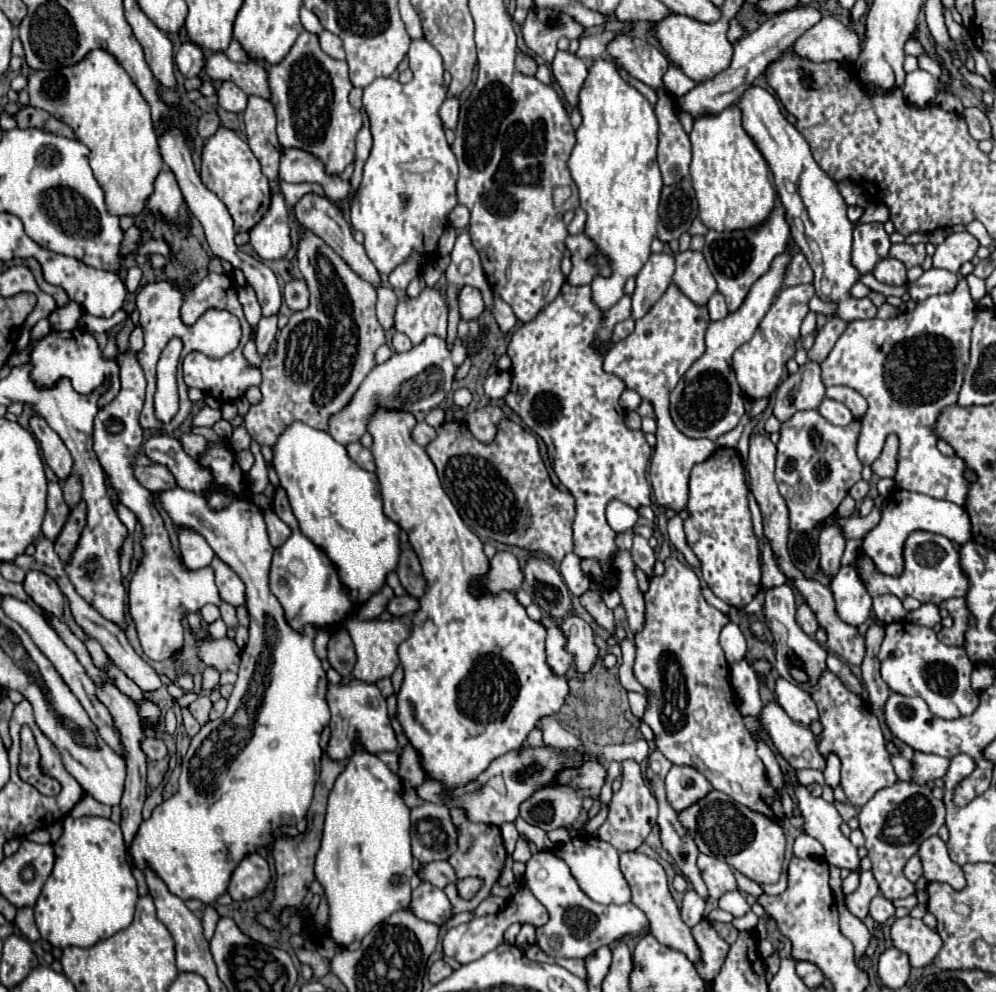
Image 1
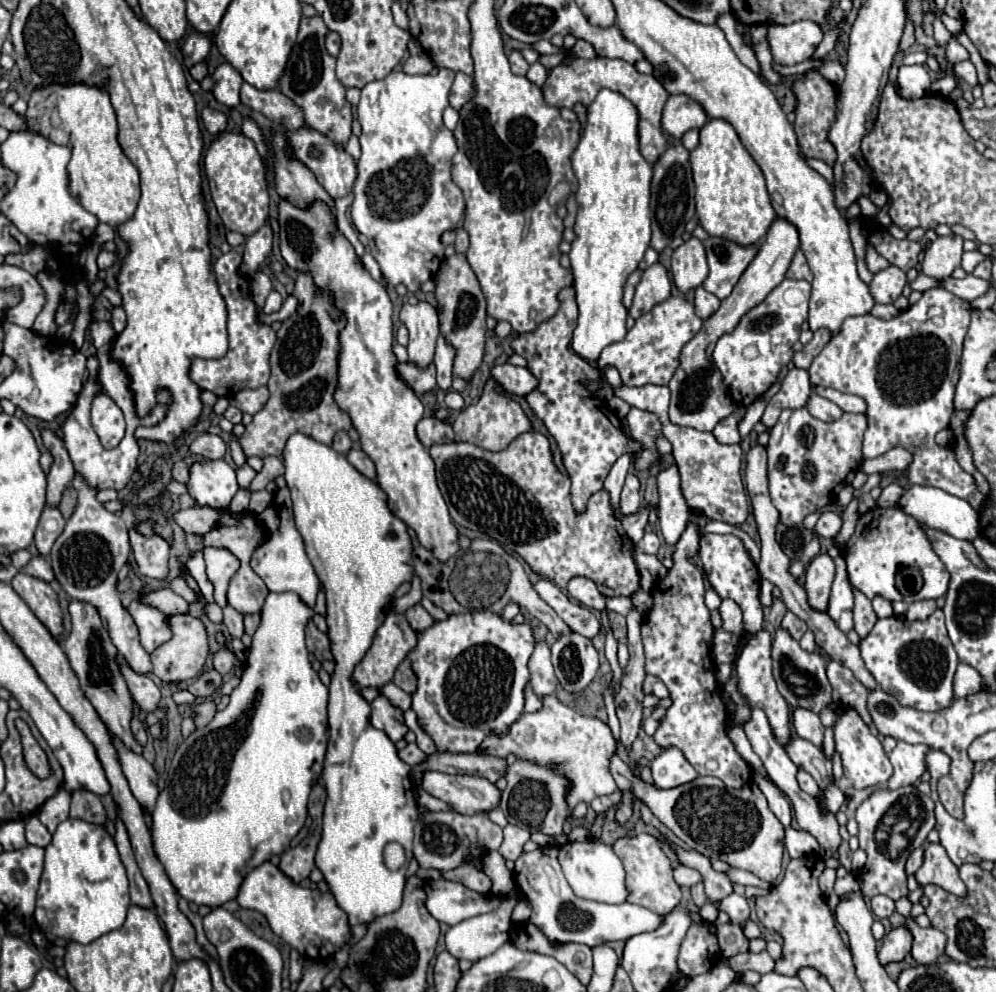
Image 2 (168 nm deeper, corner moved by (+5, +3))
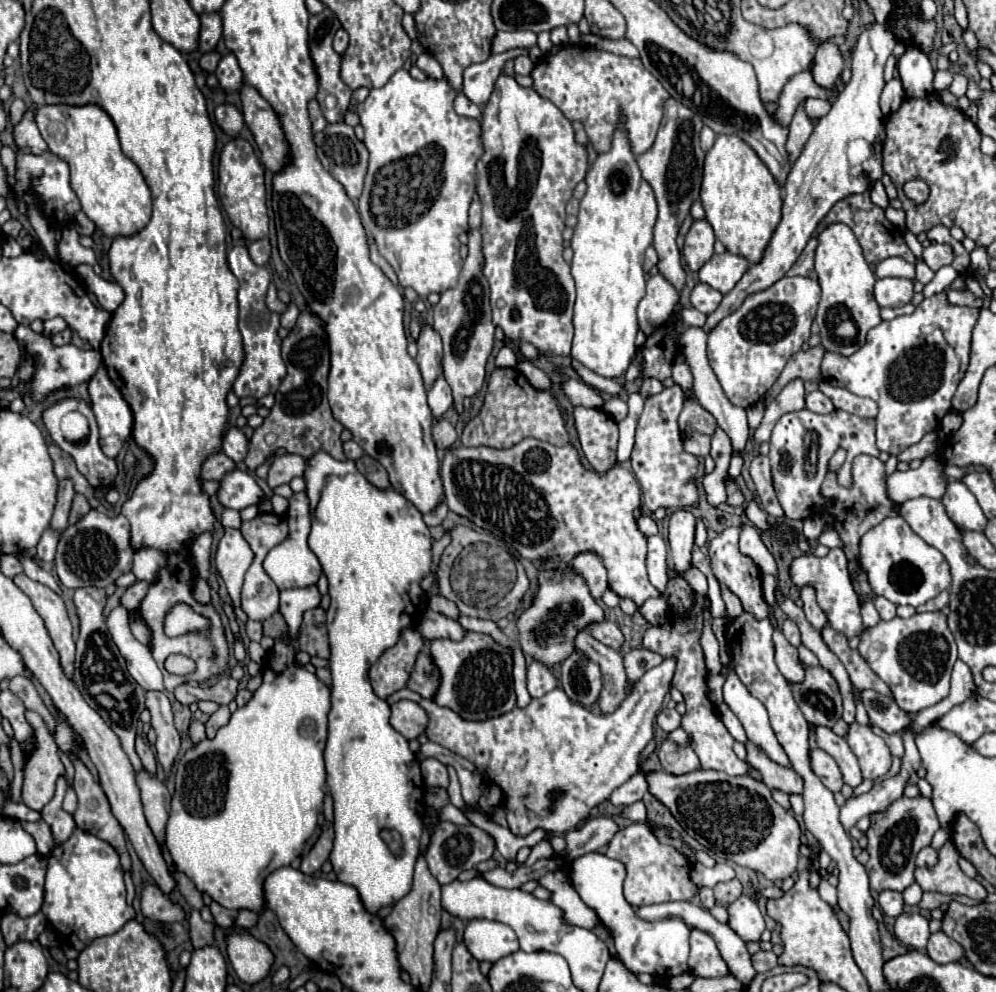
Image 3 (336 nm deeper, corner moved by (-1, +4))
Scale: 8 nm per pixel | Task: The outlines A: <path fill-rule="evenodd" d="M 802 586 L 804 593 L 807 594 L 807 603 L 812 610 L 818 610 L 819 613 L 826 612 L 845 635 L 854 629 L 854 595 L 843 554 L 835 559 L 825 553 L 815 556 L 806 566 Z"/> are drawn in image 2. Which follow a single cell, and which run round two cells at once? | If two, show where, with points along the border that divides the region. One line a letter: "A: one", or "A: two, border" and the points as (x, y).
A: two, border (834, 559), (834, 576), (826, 611)

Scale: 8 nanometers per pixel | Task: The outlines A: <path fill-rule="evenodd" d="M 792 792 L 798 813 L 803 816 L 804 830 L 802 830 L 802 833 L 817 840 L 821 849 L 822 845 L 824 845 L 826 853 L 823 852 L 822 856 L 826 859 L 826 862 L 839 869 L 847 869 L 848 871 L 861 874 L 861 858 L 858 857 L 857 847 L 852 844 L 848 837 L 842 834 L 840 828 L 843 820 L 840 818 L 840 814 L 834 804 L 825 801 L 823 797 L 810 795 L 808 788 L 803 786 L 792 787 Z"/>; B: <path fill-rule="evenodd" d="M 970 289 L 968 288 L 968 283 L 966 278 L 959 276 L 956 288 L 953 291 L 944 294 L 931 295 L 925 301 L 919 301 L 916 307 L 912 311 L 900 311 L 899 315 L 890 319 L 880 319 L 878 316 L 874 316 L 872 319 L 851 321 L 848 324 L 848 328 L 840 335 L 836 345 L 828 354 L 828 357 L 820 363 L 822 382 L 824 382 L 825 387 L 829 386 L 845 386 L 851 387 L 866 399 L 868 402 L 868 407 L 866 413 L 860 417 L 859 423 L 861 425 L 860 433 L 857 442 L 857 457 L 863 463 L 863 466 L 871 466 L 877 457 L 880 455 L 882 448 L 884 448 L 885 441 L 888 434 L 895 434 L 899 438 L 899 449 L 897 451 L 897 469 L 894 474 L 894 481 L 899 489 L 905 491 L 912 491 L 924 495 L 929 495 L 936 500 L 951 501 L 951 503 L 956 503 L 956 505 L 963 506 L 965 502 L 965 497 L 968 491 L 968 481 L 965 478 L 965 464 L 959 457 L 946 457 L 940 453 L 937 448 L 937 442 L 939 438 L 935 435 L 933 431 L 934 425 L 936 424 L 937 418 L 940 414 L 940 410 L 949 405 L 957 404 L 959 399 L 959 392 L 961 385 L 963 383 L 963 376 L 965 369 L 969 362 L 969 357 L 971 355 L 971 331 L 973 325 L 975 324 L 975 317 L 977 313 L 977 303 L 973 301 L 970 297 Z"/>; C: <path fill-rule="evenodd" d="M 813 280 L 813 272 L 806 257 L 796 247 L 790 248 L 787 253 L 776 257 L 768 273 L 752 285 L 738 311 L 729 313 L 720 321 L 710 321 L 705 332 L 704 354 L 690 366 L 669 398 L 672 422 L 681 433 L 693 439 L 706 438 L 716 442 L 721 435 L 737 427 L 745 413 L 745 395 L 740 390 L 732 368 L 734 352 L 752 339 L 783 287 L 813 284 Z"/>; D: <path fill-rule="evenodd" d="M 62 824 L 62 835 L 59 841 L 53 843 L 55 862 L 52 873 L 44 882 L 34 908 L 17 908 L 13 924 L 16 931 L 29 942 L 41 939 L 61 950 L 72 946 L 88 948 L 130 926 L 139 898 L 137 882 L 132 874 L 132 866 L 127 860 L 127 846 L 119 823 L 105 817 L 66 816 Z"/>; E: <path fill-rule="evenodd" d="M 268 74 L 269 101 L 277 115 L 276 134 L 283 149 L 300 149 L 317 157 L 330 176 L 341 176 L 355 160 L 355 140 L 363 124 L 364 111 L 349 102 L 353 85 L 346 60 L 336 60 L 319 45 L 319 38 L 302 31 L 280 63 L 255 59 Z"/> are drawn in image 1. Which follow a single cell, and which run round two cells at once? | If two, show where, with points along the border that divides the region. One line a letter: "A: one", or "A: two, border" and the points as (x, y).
A: one
B: one
C: two, border (796, 249), (783, 270), (782, 284), (784, 286)
D: two, border (33, 908), (34, 924), (41, 938)
E: one

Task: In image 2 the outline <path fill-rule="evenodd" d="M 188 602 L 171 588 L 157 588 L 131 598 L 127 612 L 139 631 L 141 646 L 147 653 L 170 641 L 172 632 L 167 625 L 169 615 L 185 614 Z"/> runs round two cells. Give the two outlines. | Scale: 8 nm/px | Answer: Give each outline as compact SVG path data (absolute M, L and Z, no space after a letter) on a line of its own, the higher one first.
M157 588L147 593L139 594L140 601L163 612L167 617L175 614L185 614L188 611L188 602L182 596L175 594L171 588Z
M139 597L131 598L127 612L137 625L141 646L147 653L170 641L172 632L167 625L166 614L143 604Z

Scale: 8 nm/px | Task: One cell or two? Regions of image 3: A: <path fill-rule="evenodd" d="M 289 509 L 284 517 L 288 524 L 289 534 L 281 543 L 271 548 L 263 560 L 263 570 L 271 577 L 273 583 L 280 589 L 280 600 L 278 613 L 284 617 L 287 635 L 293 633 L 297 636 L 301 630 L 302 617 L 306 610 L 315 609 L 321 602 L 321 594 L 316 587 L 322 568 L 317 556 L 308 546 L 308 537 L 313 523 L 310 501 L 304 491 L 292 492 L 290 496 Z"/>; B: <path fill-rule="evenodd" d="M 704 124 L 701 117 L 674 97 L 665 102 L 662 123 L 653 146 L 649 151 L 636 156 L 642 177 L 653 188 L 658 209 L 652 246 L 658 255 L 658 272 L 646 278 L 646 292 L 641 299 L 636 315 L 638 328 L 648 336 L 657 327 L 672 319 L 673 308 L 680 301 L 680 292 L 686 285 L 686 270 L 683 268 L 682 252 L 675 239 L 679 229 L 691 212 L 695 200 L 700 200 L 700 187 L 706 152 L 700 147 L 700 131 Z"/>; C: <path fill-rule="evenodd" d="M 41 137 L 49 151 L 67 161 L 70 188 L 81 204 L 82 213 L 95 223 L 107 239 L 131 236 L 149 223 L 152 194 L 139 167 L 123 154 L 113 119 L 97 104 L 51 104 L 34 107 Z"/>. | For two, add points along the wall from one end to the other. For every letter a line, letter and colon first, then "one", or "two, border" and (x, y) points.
A: two, border (315, 586), (287, 588), (280, 591)
B: two, border (659, 273), (670, 282), (679, 292)
C: one

